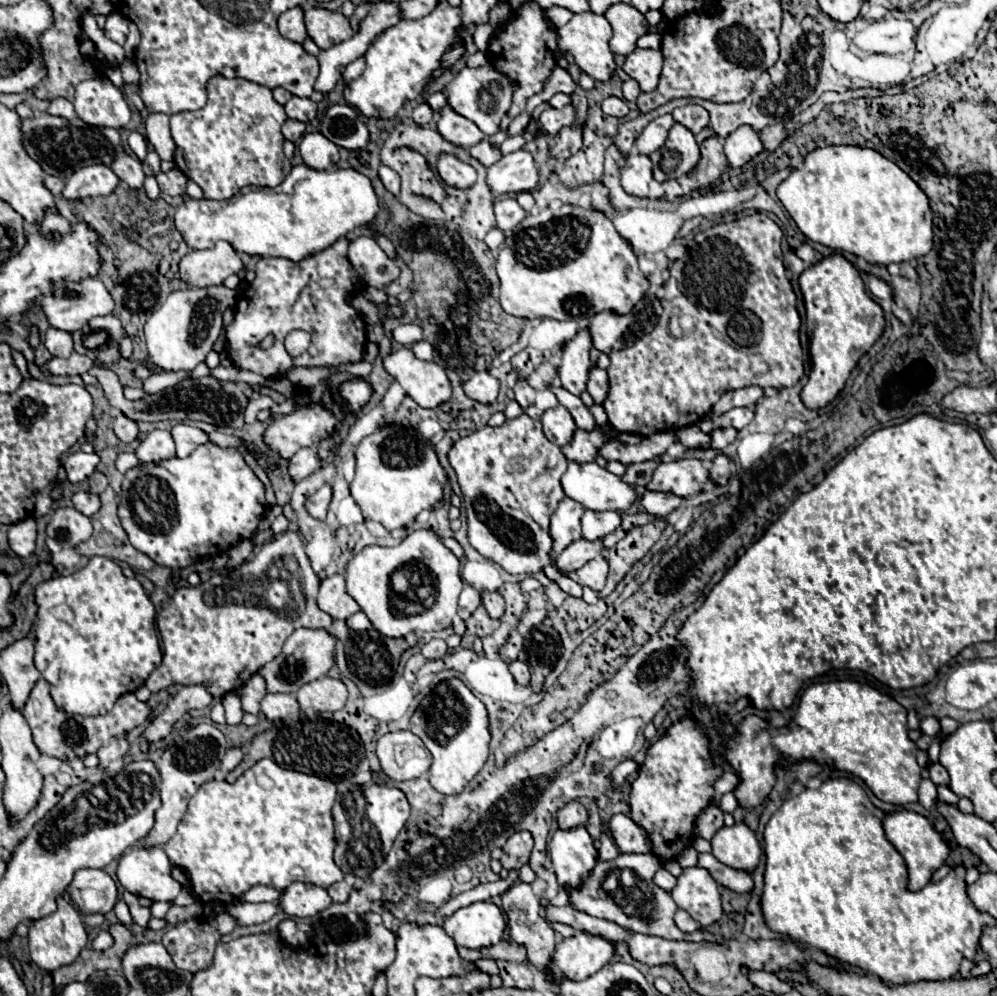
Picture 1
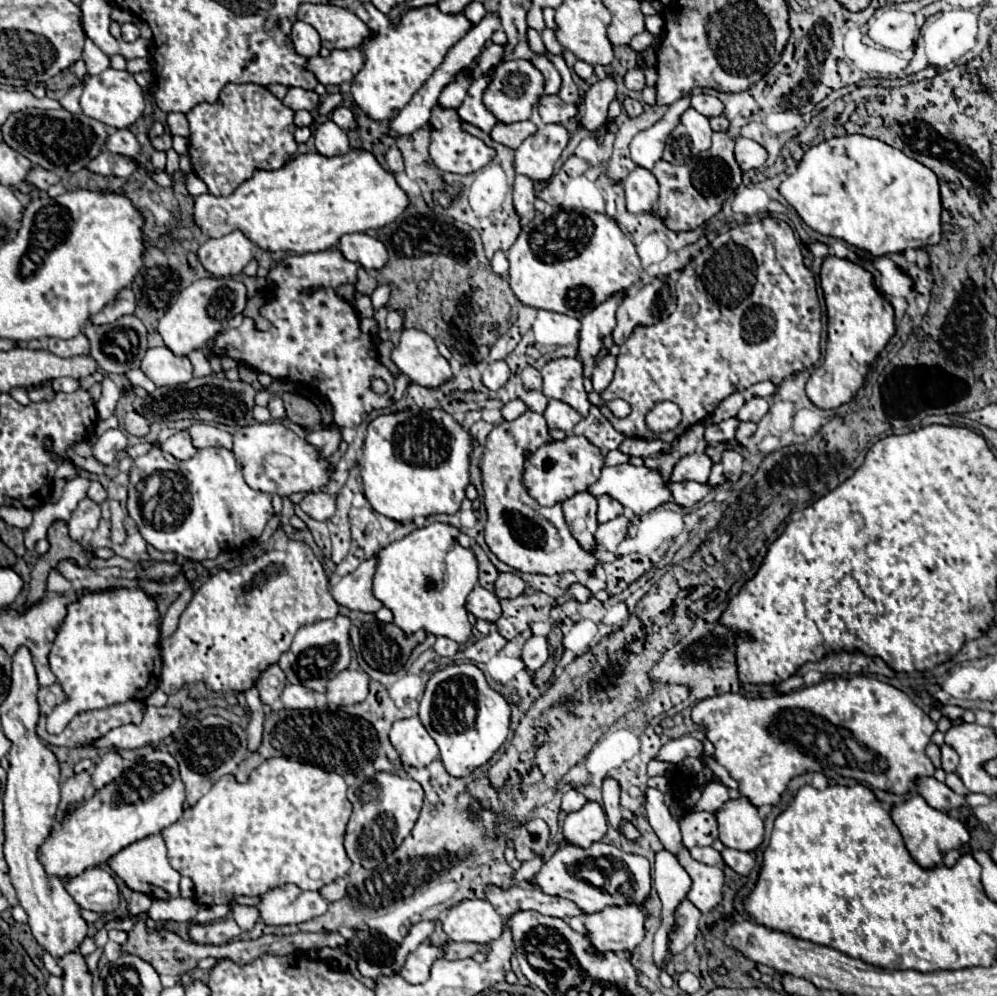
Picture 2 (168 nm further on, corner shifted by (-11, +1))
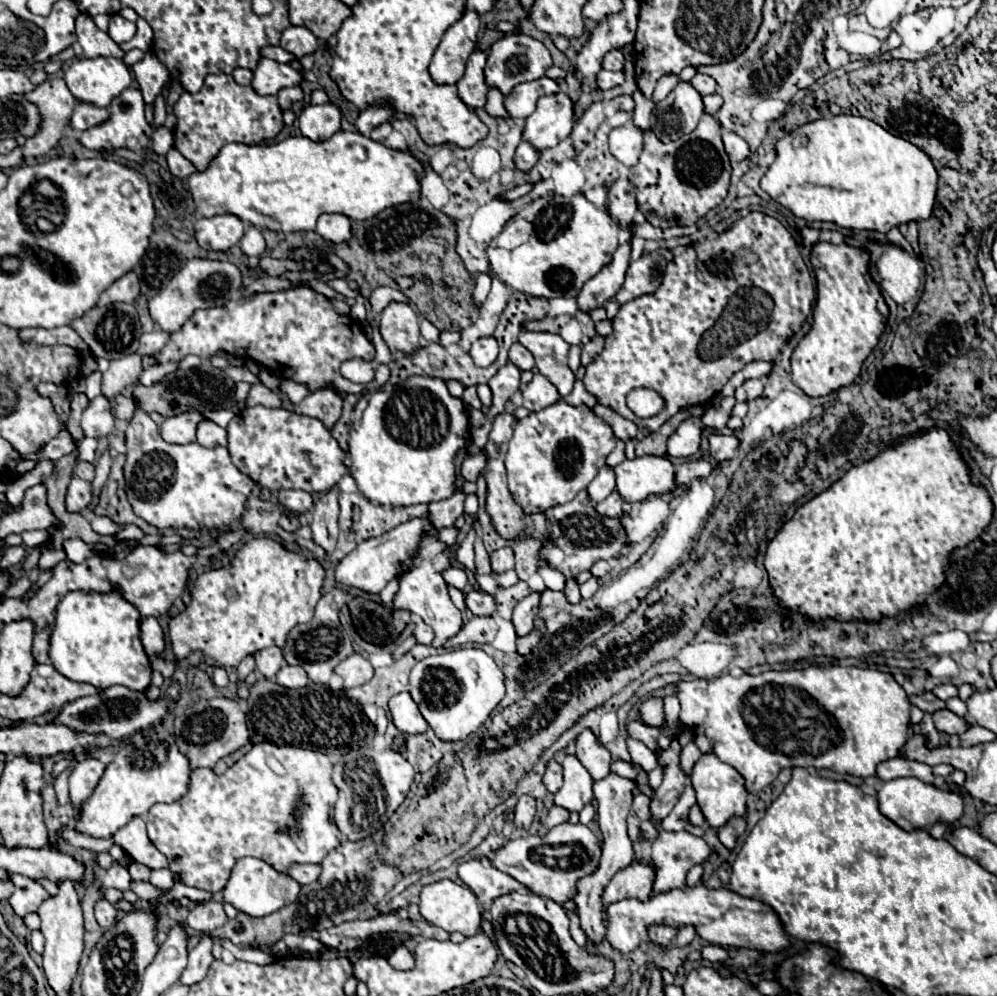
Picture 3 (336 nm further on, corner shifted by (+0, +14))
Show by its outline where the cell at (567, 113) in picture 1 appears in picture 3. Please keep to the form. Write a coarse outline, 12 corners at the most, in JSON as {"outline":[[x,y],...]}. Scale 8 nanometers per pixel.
{"outline":[[546,76],[514,86],[504,96],[510,118],[526,120],[540,96],[556,94]]}

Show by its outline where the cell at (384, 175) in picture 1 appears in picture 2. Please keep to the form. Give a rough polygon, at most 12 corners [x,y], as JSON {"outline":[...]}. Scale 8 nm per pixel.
{"outline":[[397,147],[387,151],[385,161],[391,173],[403,173],[403,157]]}

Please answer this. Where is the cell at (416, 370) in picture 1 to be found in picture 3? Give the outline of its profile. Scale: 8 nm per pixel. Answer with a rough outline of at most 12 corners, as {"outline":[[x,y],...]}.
{"outline":[[390,302],[380,314],[388,348],[422,346],[418,314],[406,302]]}

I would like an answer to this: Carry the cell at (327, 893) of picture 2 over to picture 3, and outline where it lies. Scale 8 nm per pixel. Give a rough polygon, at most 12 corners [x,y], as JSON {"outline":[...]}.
{"outline":[[296,864],[288,874],[298,884],[310,884],[318,878],[320,866]]}

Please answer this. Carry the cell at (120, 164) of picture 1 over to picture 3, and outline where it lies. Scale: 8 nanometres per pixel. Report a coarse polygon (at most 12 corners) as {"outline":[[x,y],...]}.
{"outline":[[80,102],[70,128],[88,130],[108,118],[108,110]]}

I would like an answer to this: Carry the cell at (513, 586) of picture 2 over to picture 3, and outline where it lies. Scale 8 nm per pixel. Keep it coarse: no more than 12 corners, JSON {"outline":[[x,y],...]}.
{"outline":[[508,546],[492,552],[492,570],[514,568],[514,552]]}

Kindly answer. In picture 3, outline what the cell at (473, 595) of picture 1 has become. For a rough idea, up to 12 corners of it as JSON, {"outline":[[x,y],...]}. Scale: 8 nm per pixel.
{"outline":[[474,590],[466,606],[474,616],[492,616],[496,602],[492,596]]}

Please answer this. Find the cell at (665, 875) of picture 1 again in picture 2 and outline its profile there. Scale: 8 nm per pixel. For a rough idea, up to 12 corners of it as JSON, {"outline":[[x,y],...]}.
{"outline":[[669,851],[655,855],[653,889],[662,921],[653,939],[661,970],[675,907],[691,889],[691,877]]}

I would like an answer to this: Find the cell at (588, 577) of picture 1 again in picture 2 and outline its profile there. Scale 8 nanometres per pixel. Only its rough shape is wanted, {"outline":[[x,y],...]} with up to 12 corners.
{"outline":[[543,415],[495,425],[479,469],[485,543],[521,573],[599,573],[561,503],[539,507],[527,455]]}

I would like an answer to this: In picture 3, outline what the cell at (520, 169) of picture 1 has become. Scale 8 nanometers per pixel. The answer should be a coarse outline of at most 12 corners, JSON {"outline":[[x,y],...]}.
{"outline":[[564,94],[538,100],[524,140],[544,150],[570,136],[574,102]]}

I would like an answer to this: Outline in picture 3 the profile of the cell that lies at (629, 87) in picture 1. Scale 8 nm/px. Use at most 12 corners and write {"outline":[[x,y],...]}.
{"outline":[[620,50],[604,56],[604,70],[622,70],[624,56]]}

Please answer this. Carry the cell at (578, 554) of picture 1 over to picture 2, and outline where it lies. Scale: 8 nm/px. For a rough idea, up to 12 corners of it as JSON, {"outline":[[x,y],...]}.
{"outline":[[625,515],[599,525],[595,551],[615,553],[627,535]]}

